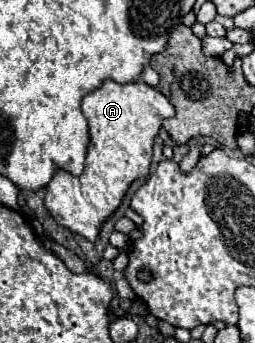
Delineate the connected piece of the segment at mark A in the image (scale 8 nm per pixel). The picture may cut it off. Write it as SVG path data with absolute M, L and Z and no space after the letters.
M106 80L100 88L86 94L82 100L82 112L90 126L90 146L80 176L72 176L66 170L56 170L46 186L46 208L52 218L88 240L98 238L102 222L120 206L128 186L150 173L152 144L164 118L174 116L174 106L156 88L146 82L118 84Z

